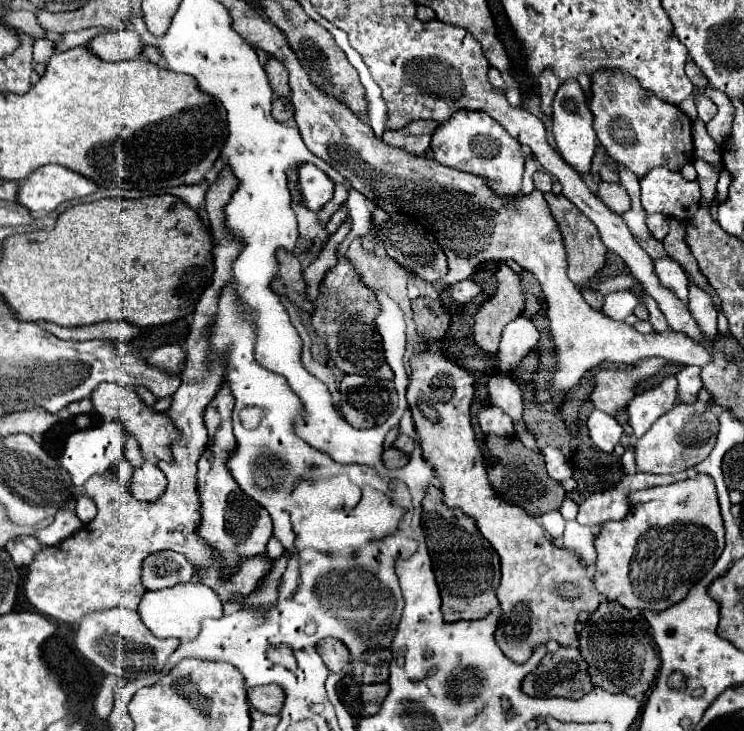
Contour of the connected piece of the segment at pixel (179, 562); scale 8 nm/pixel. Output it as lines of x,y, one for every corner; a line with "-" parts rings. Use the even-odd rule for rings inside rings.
169,549
151,553
141,565
141,583
145,589
167,589
191,581
193,575
193,563

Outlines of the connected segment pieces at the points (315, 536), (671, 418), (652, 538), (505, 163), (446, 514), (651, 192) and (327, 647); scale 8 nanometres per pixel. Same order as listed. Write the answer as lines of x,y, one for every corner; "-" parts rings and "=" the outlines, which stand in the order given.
331,477
315,483
301,481
293,491
293,499
297,503
291,515
293,531
297,535
295,543
299,543
299,547
313,547
335,555
351,555
363,541
385,537
399,525
399,517
405,513
405,509
391,505
379,489
369,485
361,487
361,499
353,505
353,483
349,477
=
701,389
697,403
675,405
671,411
659,417
655,425
641,439
635,441
633,449
635,449
637,471
655,473
655,475
671,475
671,473
679,473
689,467
695,467
699,461
703,461
711,453
715,445
717,429
719,429
719,421
709,409
707,391
=
697,475
695,479
685,479
675,485
639,489
629,493
629,513
621,521
607,521
599,535
595,537
595,587
609,599
619,601
625,609
649,609
665,611
671,605
685,599
691,585
695,585
719,559
723,551
723,521
719,517
719,503
715,493
715,483
707,475
=
459,111
449,121
439,125
431,135
433,159
441,165
483,177
485,183
499,197
515,197
521,189
521,177
525,169
525,159
521,155
521,145
515,141
497,121
491,121
485,113
=
429,485
423,501
421,501
421,527
425,531
425,541
427,541
427,551
433,561
433,573
437,579
437,587
441,591
441,613
447,623
461,621
461,619
483,619
489,615
495,607
499,607
497,601
497,587
501,579
501,567
499,567
499,557
491,549
491,545
481,537
475,521
467,517
461,509
451,509
441,501
441,491
433,485
=
667,167
651,169
651,173
647,173
641,179
641,205
647,213
663,213
671,217
691,217
697,211
697,197
699,197
697,183
685,181
681,173
669,171
=
333,637
321,639
321,641
317,643
317,653
319,653
321,659
325,661
327,669
333,671
333,673
339,673
345,665
351,663
351,653
349,653
349,649
347,649
339,639
333,639

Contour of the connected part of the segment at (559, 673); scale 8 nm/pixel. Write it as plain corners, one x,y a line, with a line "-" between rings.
561,647
555,655
545,655
541,665
523,681
523,691
533,697
571,697
579,699
585,693
593,689
589,675
587,675
587,663
583,661
579,649
575,647

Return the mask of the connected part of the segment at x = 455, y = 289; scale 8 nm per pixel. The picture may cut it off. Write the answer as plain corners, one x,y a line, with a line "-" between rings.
471,279
459,281
459,283
451,285
449,289
451,289
451,297
453,297
457,303
469,303
471,299
475,299
475,297
481,293
479,285
477,285
475,281
471,281

